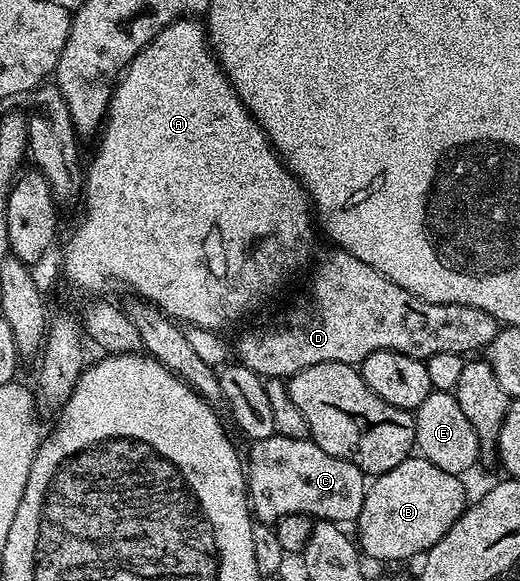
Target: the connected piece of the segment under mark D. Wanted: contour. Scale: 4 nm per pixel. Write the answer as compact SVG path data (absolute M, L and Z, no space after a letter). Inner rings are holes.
M342 250L331 251L335 252L329 253L311 276L311 297L300 308L289 309L280 324L255 328L245 333L239 344L239 352L237 348L238 363L264 378L290 378L321 362L359 366L365 358L369 358L369 354L377 350L393 350L420 358L450 352L479 354L486 350L493 338L497 338L501 325L493 318L493 314L485 314L485 310L477 310L477 306L427 304L421 298L409 294L409 290L397 286L397 282L373 270L373 266L365 266L365 262L353 258L353 254Z

